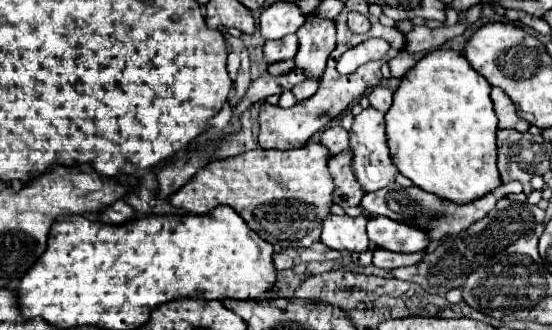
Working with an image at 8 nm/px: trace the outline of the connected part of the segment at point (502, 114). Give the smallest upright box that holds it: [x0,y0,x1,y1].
[492,88,530,132]

